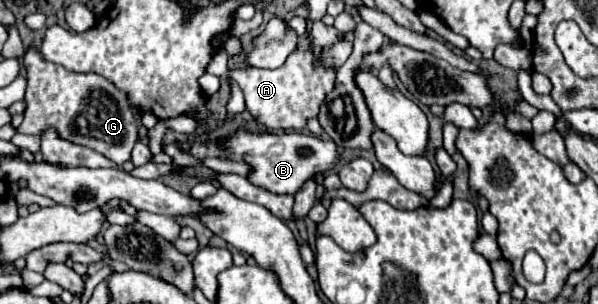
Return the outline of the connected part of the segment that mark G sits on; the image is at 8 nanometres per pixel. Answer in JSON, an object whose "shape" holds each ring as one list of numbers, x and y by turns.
{"shape":[[33,48,25,54,23,64,27,68,27,92,25,92,25,120,17,128,19,134,41,136,47,130,55,130,63,140,93,148,105,158,123,166,131,160,131,150,137,142,139,116,131,112,127,96,117,90,109,80,97,74,73,74,59,64,41,58]]}

